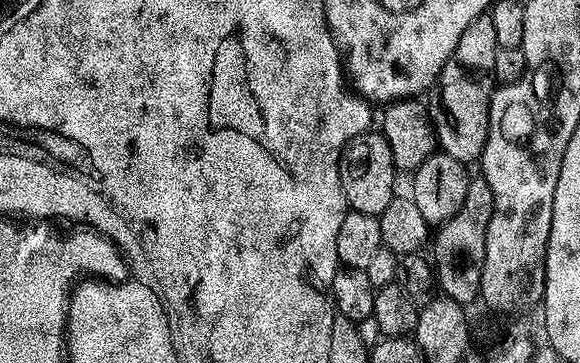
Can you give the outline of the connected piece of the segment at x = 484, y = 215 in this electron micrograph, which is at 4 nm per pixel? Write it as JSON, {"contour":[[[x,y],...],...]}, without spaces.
{"contour":[[[480,177],[470,178],[467,185],[467,198],[463,206],[451,221],[440,224],[436,228],[435,238],[432,240],[433,255],[431,262],[435,272],[435,283],[440,294],[454,299],[462,305],[469,305],[481,293],[481,278],[483,277],[483,253],[487,241],[487,225],[491,221],[493,212],[493,198],[491,185]]]}

